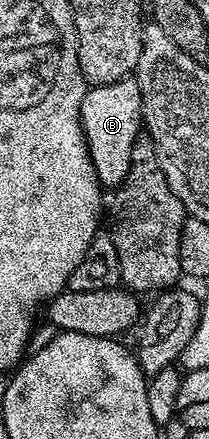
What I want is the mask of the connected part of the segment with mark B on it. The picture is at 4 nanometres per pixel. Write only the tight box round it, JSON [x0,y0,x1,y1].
[81,77,143,187]

